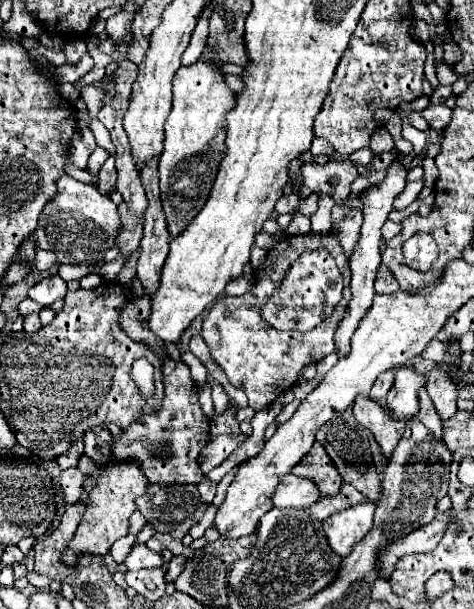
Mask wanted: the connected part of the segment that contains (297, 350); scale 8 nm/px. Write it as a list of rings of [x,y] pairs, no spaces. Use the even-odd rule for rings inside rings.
[[[269,252],[265,262],[257,270],[257,284],[253,286],[253,290],[239,298],[231,298],[231,296],[219,298],[211,306],[203,322],[203,340],[209,346],[213,360],[225,370],[229,382],[247,394],[249,406],[253,410],[261,410],[263,406],[271,404],[279,394],[289,390],[297,382],[303,366],[307,366],[311,360],[323,360],[327,354],[335,350],[335,342],[333,342],[335,328],[341,324],[345,316],[345,306],[351,300],[349,258],[343,252],[335,252],[337,266],[345,278],[343,300],[335,306],[335,312],[327,320],[323,320],[323,324],[315,326],[309,332],[291,332],[291,330],[271,328],[261,316],[261,306],[271,298],[273,290],[283,280],[287,268],[299,258],[299,254],[303,252]],[[263,280],[269,282],[267,290],[265,290],[265,284],[261,284]]]

